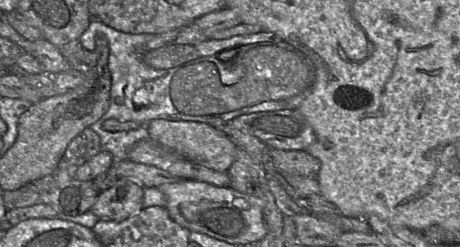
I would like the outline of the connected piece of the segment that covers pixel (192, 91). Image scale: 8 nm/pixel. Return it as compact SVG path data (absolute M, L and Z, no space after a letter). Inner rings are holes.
M92 18L88 28L79 39L83 48L94 51L95 37L100 33L104 34L109 42L108 65L112 77L111 98L107 112L90 127L99 135L102 151L110 152L114 161L128 160L128 152L133 145L139 141L150 139L146 125L155 119L199 121L209 124L211 120L221 119L227 122L240 115L261 111L294 110L307 98L315 83L315 70L309 59L300 49L283 39L240 44L223 50L216 55L201 56L173 68L154 69L142 60L145 54L145 45L154 36L153 34L125 33ZM141 88L148 92L149 105L136 105L134 102L134 95ZM112 118L121 123L136 121L141 126L138 129L129 131L106 131L104 123Z

